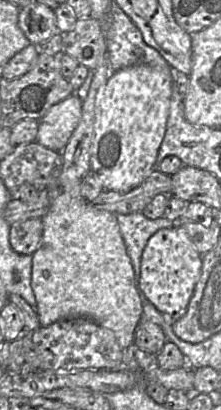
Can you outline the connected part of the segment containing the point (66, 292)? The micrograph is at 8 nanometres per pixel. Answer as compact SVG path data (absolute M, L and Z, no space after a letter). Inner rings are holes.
M106 45L106 59L94 71L87 97L83 101L81 119L60 152L62 169L57 178L57 187L48 190L52 199L47 214L42 218L40 246L32 254L31 286L37 302L40 326L47 327L68 318L87 318L113 331L124 349L134 343L135 331L143 311L133 265L116 215L95 208L81 194L82 180L90 172L95 100L99 89L110 76Z

